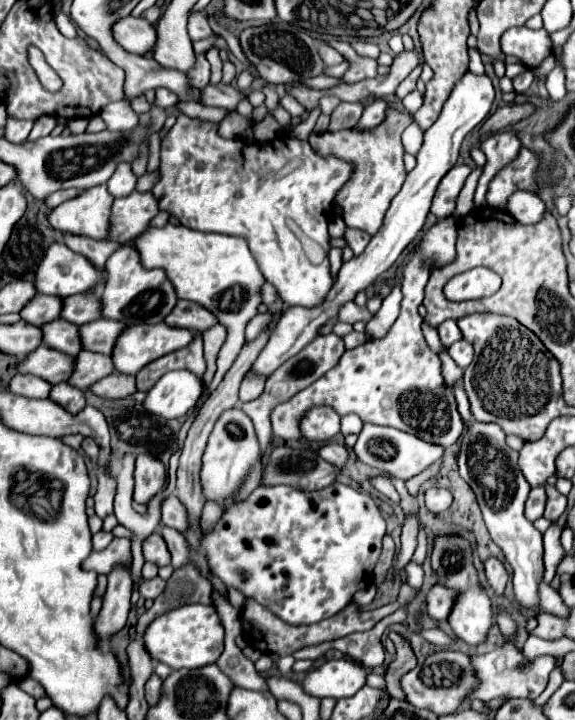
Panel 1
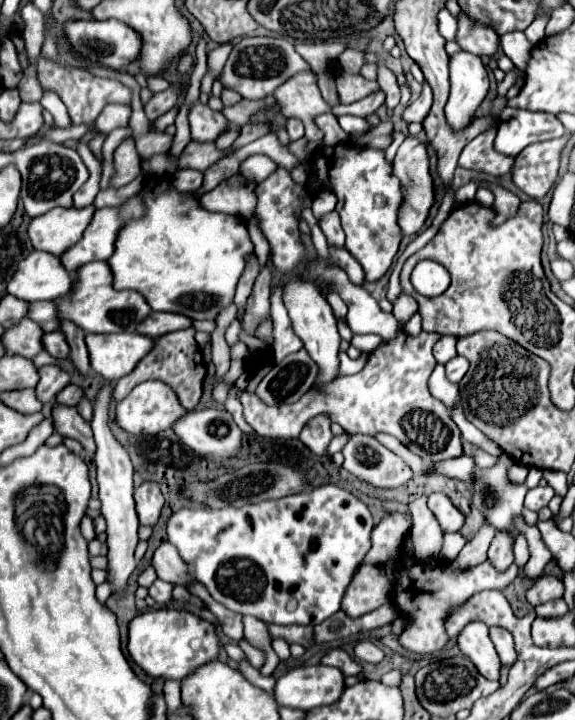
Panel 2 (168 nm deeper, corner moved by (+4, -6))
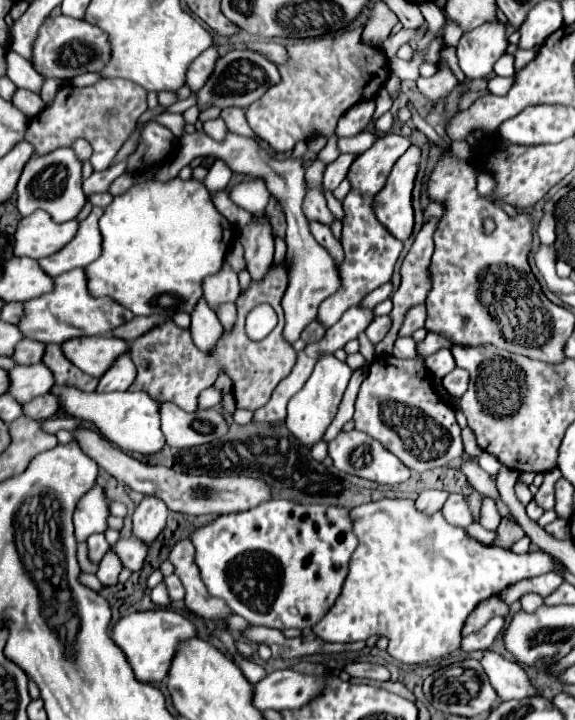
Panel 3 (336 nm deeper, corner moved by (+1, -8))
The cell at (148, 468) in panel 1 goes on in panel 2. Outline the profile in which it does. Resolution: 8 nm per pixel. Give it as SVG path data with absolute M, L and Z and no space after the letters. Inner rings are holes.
M145 480L139 488L135 488L135 504L137 504L139 522L153 526L161 514L163 504L165 504L159 484L153 480Z

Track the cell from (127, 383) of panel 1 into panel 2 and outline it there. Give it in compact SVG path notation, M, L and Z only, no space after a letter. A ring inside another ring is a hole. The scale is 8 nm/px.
M69 384L61 394L57 394L55 400L57 400L59 404L65 404L65 406L77 406L83 396L85 396L83 386L79 386L79 384Z

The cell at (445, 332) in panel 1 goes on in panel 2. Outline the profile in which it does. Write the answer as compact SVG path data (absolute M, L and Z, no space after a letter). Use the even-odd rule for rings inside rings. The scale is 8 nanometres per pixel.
M441 336L439 342L433 346L435 360L441 362L441 364L445 364L445 362L449 362L451 356L457 356L455 344L457 344L457 338L455 336Z

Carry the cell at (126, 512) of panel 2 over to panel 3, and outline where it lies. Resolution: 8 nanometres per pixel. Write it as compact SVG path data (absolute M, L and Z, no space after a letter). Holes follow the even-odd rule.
M130 352L120 354L112 366L108 368L108 372L104 372L104 376L100 378L100 384L96 388L96 392L110 392L110 390L126 390L136 378L136 366L130 358Z

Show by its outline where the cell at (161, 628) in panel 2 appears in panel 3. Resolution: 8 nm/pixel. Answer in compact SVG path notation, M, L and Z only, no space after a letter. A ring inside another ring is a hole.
M148 610L148 612L134 612L130 616L124 616L116 622L112 628L112 640L122 648L134 676L140 682L162 682L166 678L166 672L170 670L170 660L174 658L174 652L178 648L178 642L194 638L196 628L190 620L186 620L182 614L174 610Z

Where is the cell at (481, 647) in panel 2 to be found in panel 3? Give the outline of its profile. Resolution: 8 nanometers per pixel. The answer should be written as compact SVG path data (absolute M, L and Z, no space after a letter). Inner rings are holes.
M486 652L480 662L490 678L490 684L502 700L522 700L528 696L538 696L536 686L532 686L524 668L520 668L516 662L504 660L500 654L494 652Z

